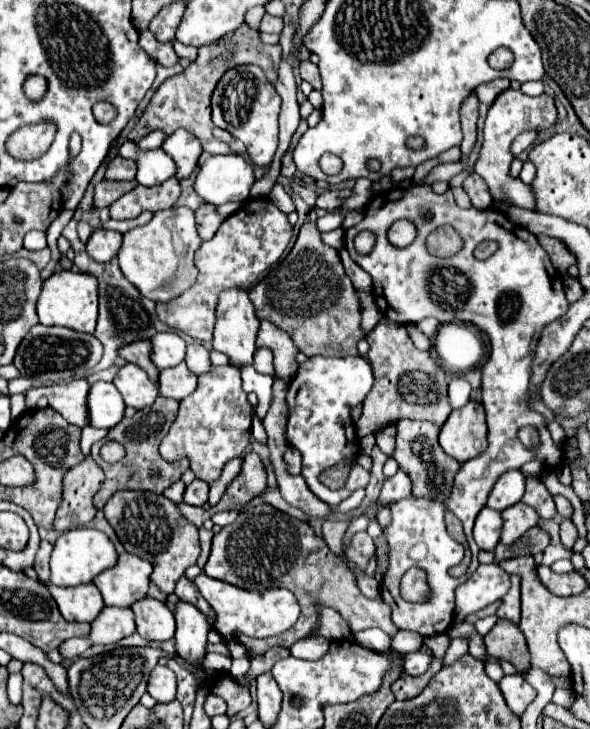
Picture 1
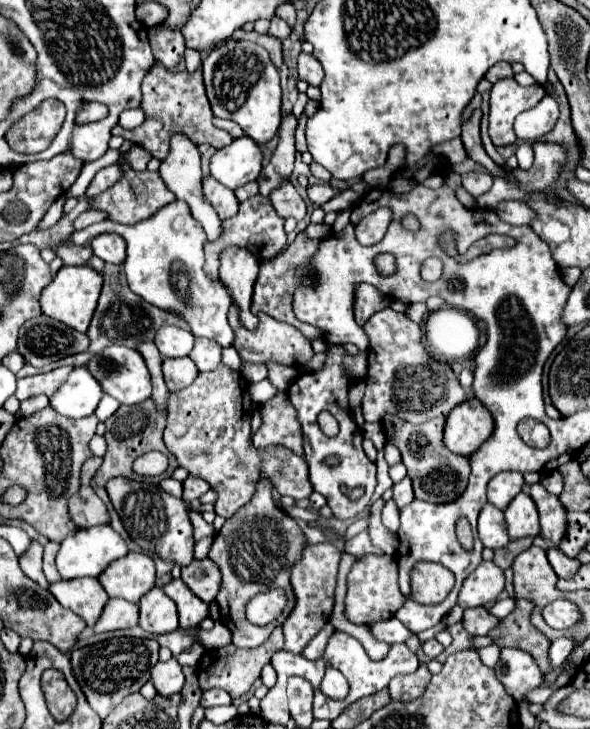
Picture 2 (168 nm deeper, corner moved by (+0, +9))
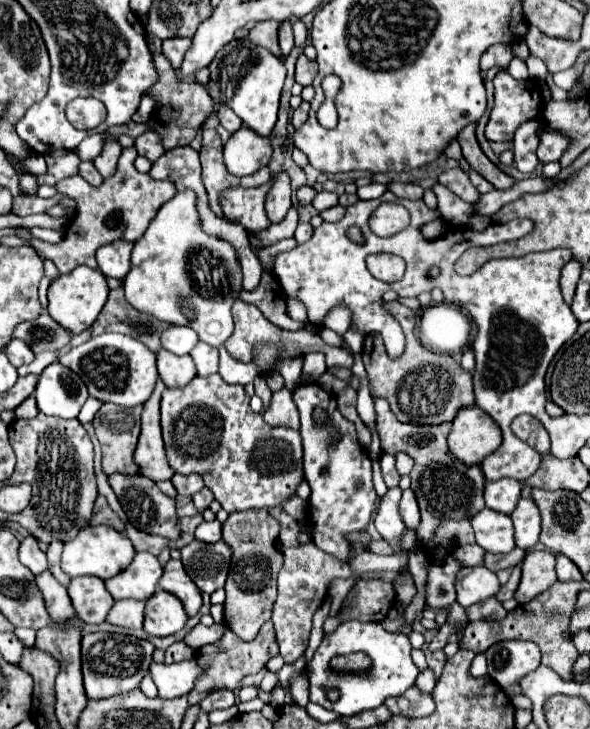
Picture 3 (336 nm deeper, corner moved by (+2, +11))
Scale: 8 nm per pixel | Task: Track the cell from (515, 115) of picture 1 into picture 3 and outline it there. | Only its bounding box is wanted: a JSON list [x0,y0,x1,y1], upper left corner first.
[485,72,543,142]

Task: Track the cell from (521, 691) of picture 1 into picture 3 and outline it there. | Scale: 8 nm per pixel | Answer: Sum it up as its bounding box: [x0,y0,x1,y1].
[485,640,541,688]

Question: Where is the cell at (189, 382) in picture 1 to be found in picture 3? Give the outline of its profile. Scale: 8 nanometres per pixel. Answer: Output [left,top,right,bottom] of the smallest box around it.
[157,350,197,388]

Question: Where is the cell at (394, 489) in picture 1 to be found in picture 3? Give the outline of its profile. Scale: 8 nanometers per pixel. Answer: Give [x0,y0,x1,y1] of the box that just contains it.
[401,490,419,530]

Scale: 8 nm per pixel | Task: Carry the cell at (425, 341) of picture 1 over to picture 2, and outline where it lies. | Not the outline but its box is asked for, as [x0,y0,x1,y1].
[405,304,427,324]

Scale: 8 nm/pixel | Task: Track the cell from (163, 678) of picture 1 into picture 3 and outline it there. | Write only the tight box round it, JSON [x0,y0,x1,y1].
[151,658,201,700]

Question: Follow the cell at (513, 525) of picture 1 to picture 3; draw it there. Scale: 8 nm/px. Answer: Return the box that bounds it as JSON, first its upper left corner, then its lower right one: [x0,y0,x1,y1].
[511,498,541,550]

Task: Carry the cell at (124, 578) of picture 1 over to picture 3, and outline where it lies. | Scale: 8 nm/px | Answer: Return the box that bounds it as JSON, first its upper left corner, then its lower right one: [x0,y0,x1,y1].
[105,552,163,600]

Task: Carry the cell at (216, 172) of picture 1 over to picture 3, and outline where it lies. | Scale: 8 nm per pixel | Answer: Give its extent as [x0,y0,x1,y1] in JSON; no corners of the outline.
[225,128,273,176]

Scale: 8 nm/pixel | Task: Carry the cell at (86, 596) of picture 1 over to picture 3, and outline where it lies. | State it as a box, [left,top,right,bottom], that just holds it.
[69,576,115,624]

